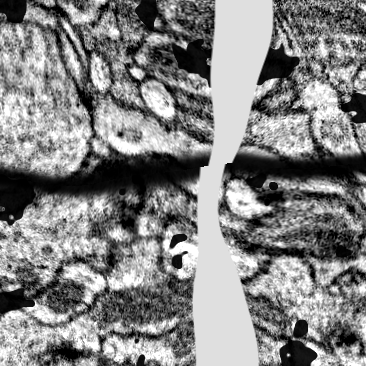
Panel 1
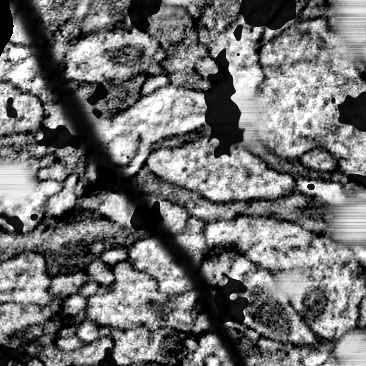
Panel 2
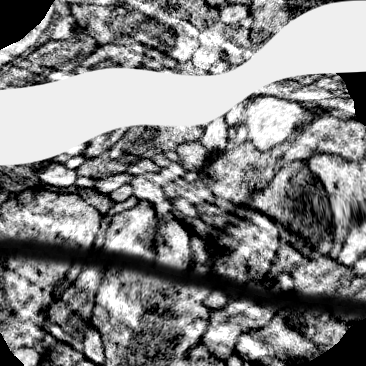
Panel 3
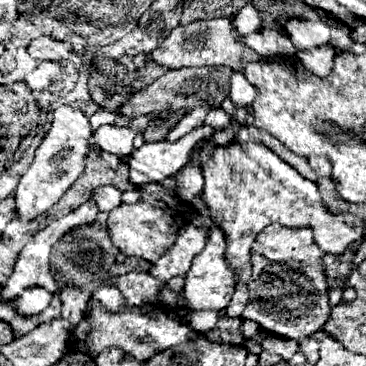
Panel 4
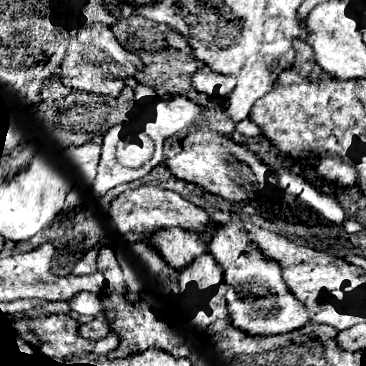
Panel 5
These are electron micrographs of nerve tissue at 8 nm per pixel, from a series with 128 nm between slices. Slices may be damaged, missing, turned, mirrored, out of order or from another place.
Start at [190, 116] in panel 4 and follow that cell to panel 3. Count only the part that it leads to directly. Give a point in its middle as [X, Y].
[106, 185]

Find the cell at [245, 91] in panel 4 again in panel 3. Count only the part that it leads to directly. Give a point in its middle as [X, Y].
[54, 174]

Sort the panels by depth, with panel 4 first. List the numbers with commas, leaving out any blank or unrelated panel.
4, 3, 1, 2, 5

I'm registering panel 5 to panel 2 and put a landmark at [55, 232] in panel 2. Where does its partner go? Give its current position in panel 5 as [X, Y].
[67, 223]

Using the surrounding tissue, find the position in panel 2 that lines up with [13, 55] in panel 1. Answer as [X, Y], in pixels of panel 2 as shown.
[317, 54]

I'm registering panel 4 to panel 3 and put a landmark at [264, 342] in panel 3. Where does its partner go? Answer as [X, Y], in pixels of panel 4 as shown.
[216, 361]

